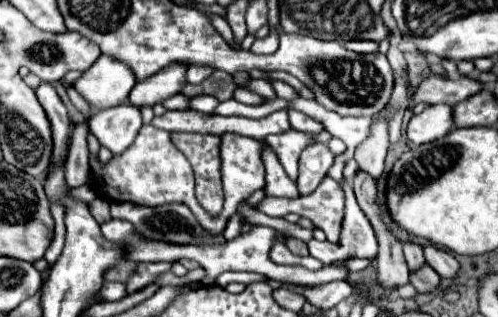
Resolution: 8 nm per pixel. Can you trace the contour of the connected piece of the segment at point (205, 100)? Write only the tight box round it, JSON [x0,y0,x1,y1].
[190,94,220,114]

